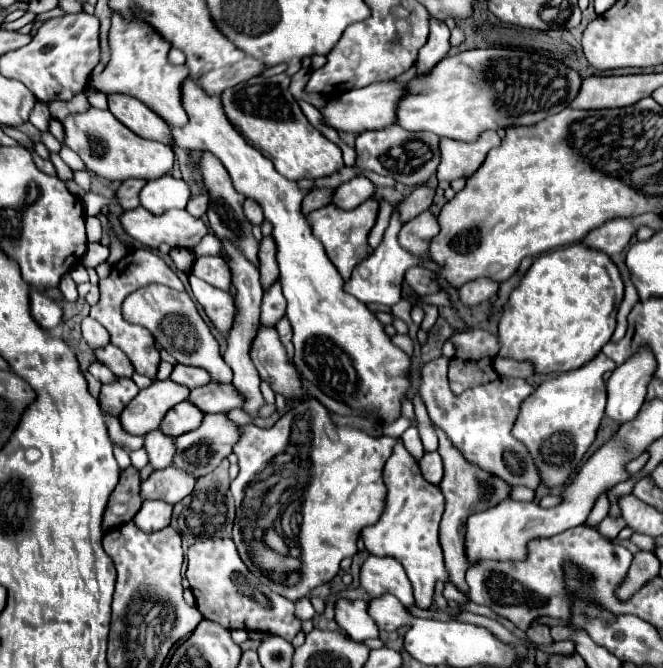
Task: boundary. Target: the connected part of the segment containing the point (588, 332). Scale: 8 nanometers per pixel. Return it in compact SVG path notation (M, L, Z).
M583 244L539 256L503 306L497 328L501 344L497 356L531 362L535 374L581 368L611 340L624 288L615 262Z

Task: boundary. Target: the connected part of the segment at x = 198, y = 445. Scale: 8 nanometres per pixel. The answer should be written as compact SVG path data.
M205 414L203 422L197 430L181 434L175 438L177 454L173 458L173 464L179 466L181 470L185 470L187 474L191 474L193 478L205 476L211 470L215 470L223 458L227 458L231 454L231 448L237 442L237 438L239 438L237 424L227 420L223 414Z

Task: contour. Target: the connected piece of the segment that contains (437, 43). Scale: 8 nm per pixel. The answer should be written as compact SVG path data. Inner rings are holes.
M429 18L429 40L419 50L417 58L417 74L429 72L445 54L449 52L449 28L445 22L439 22L437 18Z

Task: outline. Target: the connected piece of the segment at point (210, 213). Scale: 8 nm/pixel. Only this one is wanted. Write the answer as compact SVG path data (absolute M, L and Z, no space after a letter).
M203 152L201 158L197 160L197 170L199 170L199 176L201 176L207 192L209 192L207 218L209 218L211 230L219 238L229 238L231 242L235 242L235 246L239 246L243 250L243 254L257 266L257 250L259 250L259 244L255 242L255 238L251 234L251 224L247 222L247 218L243 214L243 202L245 202L245 198L233 188L227 170L221 166L221 162L213 154Z

